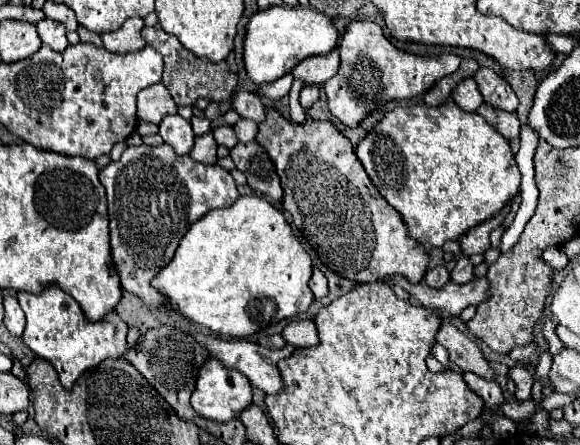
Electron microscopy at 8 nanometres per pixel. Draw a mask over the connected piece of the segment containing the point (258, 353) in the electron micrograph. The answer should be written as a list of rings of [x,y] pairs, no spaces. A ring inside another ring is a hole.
[[[194,334],[194,338],[198,342],[202,342],[204,348],[210,350],[210,356],[218,358],[224,366],[230,366],[230,368],[236,368],[240,370],[242,374],[246,374],[252,382],[252,386],[260,388],[262,392],[266,394],[276,394],[282,390],[282,378],[280,378],[280,372],[278,372],[278,360],[280,358],[286,358],[294,352],[294,346],[284,346],[280,350],[274,350],[274,348],[264,348],[256,342],[246,342],[246,340],[222,340],[222,338],[216,338],[216,336],[202,336],[202,334]]]

